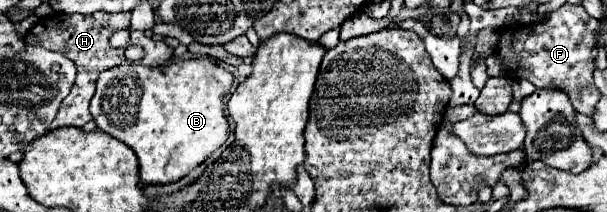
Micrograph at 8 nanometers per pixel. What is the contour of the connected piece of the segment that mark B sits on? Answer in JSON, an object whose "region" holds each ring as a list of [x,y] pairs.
{"region":[[[178,59],[160,67],[120,65],[98,77],[90,113],[100,131],[120,139],[136,153],[142,183],[166,185],[180,181],[228,139],[224,103],[232,79],[232,73],[210,59]]]}

